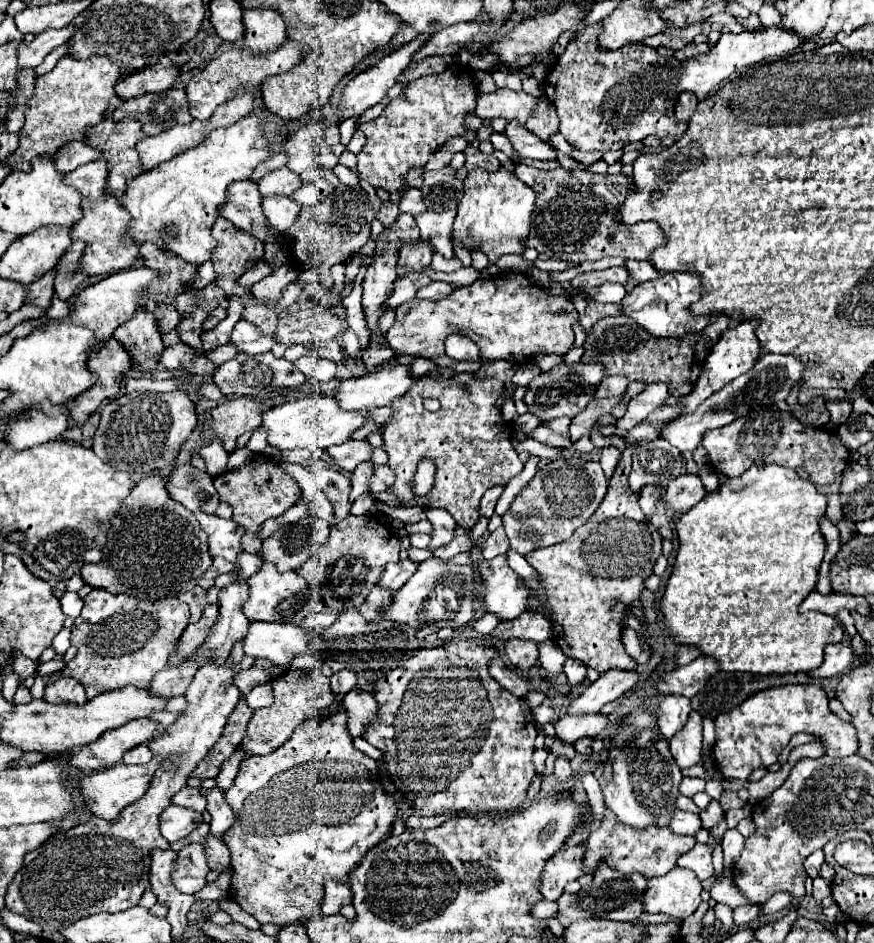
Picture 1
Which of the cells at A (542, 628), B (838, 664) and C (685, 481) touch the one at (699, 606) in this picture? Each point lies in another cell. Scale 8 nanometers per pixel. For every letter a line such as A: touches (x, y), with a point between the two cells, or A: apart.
A: apart
B: touches (823, 655)
C: touches (692, 506)

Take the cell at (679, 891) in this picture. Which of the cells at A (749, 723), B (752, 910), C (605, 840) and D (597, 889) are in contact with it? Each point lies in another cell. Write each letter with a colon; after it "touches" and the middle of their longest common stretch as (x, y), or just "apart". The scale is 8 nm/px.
A: apart
B: apart
C: touches (664, 874)
D: touches (643, 893)

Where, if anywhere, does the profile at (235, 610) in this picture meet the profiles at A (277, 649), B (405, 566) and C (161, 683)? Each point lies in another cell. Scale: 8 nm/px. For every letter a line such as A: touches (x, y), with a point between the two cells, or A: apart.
A: touches (247, 630)
B: apart
C: touches (197, 660)

